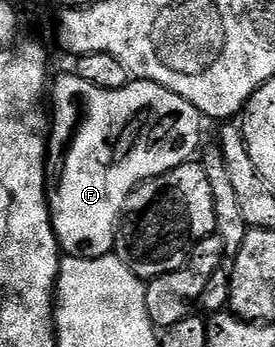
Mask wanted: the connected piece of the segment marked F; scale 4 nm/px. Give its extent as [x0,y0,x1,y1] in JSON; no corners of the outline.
[46,73,204,259]

